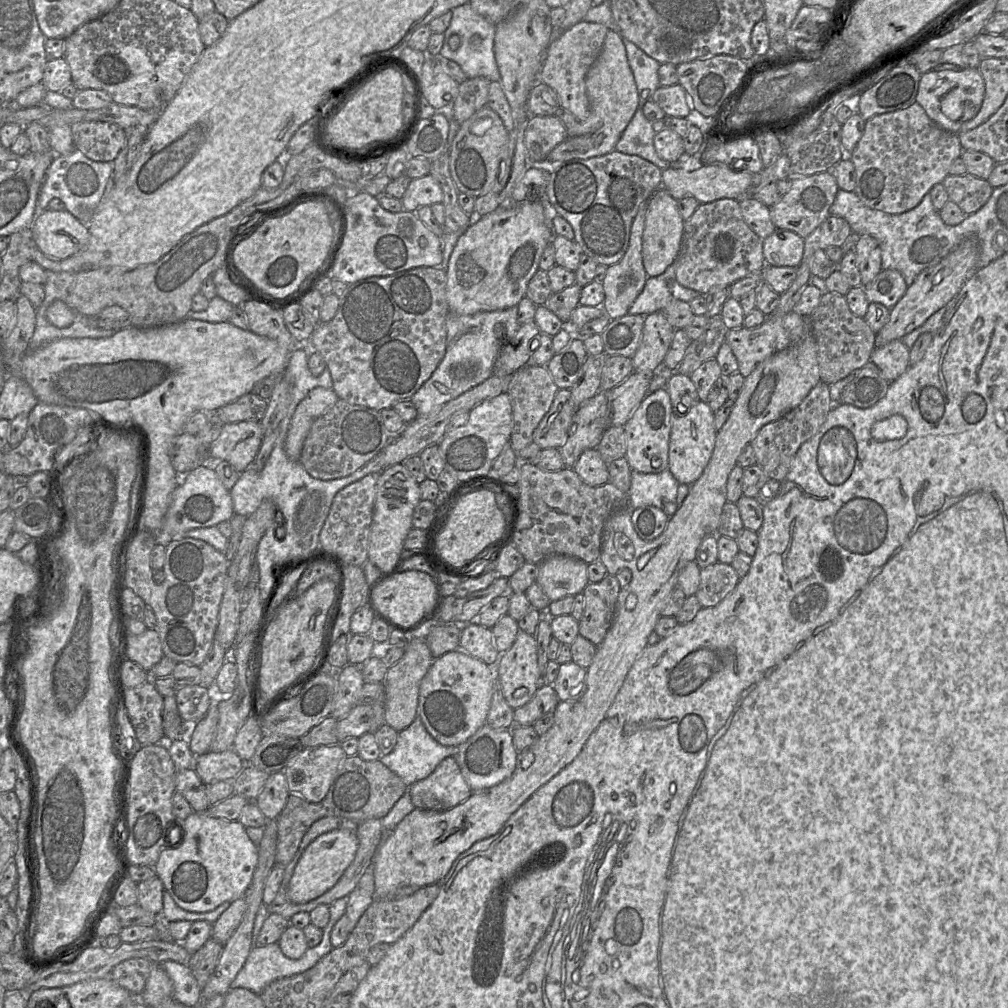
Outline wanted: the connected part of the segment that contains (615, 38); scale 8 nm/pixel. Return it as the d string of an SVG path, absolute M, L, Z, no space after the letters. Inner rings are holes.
M612 29L608 30L605 40L604 40L602 50L601 50L599 56L597 57L597 59L595 60L595 62L593 63L593 65L590 67L590 69L586 75L585 82L586 82L586 93L587 93L589 103L590 103L590 115L585 120L577 123L576 126L574 126L572 129L567 129L568 135L567 135L566 139L563 142L561 142L559 145L557 145L549 153L548 157L546 158L546 165L540 165L540 166L549 166L550 164L563 163L563 162L574 160L574 159L589 159L592 157L603 156L603 155L608 154L608 153L612 152L613 150L615 150L615 146L616 146L617 142L619 141L619 139L620 139L621 135L623 134L624 130L626 129L627 125L633 118L633 116L637 110L637 107L638 107L638 92L637 92L637 87L636 87L636 83L634 80L634 75L633 75L633 72L628 63L627 53L626 53L626 48L623 43L623 38L619 34L619 32L612 30Z

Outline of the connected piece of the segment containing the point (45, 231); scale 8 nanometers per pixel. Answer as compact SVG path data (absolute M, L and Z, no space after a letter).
M49 208L37 216L31 225L32 238L48 257L63 260L86 249L89 231L68 210Z

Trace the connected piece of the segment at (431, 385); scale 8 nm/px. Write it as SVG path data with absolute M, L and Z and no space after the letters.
M518 308L483 311L472 315L448 313L446 319L446 352L431 377L411 397L417 417L437 412L445 403L483 383L493 375L494 363L503 345L518 331Z

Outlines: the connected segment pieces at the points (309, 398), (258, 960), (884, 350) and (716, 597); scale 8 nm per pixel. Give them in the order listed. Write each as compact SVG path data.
M316 387L297 405L291 418L285 440L285 452L293 461L299 461L304 441L313 422L339 400L333 389Z
M346 897L339 898L329 905L329 921L325 928L322 929L321 941L315 947L307 948L306 952L299 959L287 958L282 953L278 942L264 946L253 946L243 967L239 970L234 980L231 982L229 989L245 988L259 995L263 989L271 982L280 978L302 973L312 968L322 957L327 955L333 949L333 946L330 942L330 933L335 923L345 913L347 899L348 898Z
M901 339L875 347L869 364L875 366L890 383L902 375L909 366L910 349Z
M717 561L700 569L700 584L695 596L703 608L716 606L735 589L739 580L731 564Z

